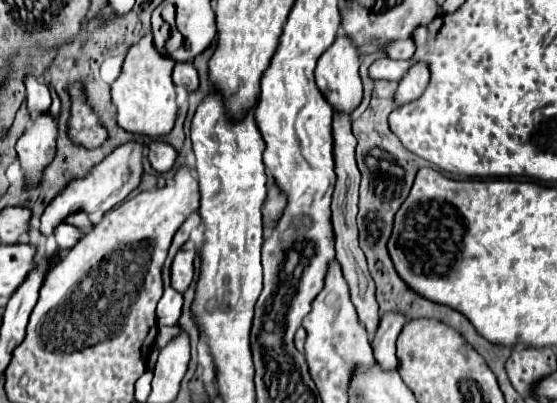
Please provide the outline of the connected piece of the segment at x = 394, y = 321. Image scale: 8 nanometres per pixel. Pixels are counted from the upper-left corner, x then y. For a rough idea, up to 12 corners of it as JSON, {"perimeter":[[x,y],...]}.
{"perimeter":[[388,311],[370,341],[380,365],[398,365],[394,343],[406,321]]}

